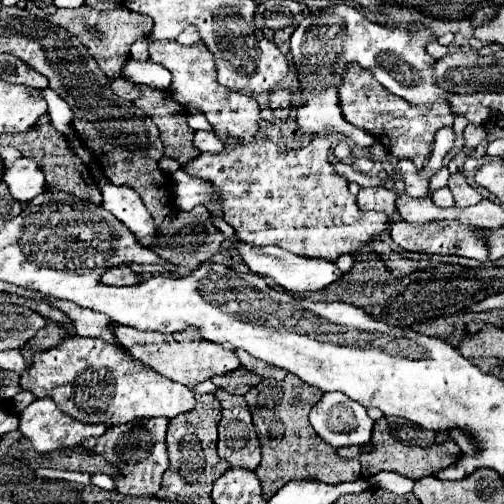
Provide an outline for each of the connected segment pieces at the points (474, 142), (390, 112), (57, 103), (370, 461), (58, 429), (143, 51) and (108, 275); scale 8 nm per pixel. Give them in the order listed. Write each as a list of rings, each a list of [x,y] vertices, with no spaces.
[[[468,124],[464,130],[464,138],[466,138],[466,148],[476,148],[486,138],[486,130],[482,126]]]
[[[348,64],[346,74],[342,76],[342,84],[338,86],[338,100],[344,118],[370,132],[376,140],[380,140],[396,158],[410,158],[418,170],[424,168],[424,160],[430,156],[430,146],[440,128],[452,126],[454,116],[450,112],[448,102],[436,102],[428,106],[414,106],[406,100],[390,94],[382,84],[378,84],[366,68],[358,64]]]
[[[50,88],[44,90],[44,98],[48,102],[48,116],[52,120],[52,126],[60,134],[74,136],[76,132],[72,130],[72,110],[70,110],[70,106],[54,90],[50,90]]]
[[[380,418],[376,424],[374,424],[374,432],[372,432],[372,446],[374,446],[374,452],[370,454],[362,454],[360,456],[360,462],[362,462],[362,478],[370,478],[374,476],[376,472],[380,470],[390,470],[390,472],[398,472],[406,478],[412,478],[412,480],[420,480],[424,476],[434,476],[438,474],[440,470],[452,466],[460,456],[462,456],[462,450],[460,446],[448,438],[446,442],[442,444],[432,444],[428,448],[420,448],[420,446],[406,446],[402,442],[398,442],[392,434],[390,434],[390,428],[388,428],[388,422],[386,418]]]
[[[38,398],[20,414],[20,432],[24,434],[26,440],[32,442],[34,450],[38,450],[38,452],[70,448],[70,446],[80,444],[84,438],[100,436],[104,430],[106,430],[104,424],[82,424],[82,422],[72,420],[72,416],[68,416],[68,414],[60,412],[60,408],[56,408],[52,398]]]
[[[138,40],[136,44],[132,44],[132,60],[148,60],[148,40]]]
[[[120,266],[120,268],[110,268],[108,272],[104,272],[104,276],[100,276],[100,280],[102,280],[102,284],[108,284],[108,286],[134,286],[142,278],[138,274],[134,274],[128,266]]]

